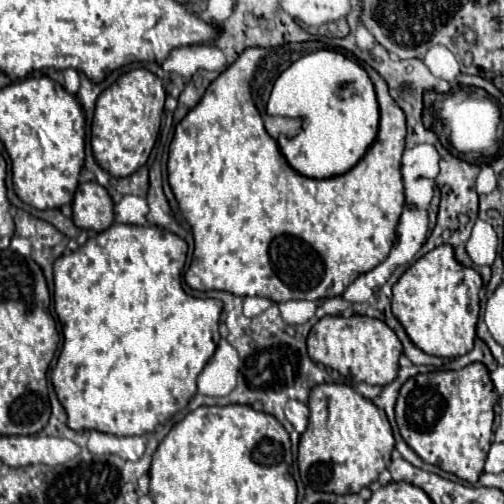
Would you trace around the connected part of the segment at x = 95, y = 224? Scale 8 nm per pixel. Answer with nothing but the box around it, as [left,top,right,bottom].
[72,182,114,232]

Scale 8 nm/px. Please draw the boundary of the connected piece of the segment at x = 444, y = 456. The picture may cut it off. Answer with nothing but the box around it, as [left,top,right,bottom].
[396,364,500,484]

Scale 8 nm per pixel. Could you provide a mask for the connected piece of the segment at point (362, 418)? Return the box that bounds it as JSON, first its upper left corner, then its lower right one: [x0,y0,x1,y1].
[298,384,395,494]

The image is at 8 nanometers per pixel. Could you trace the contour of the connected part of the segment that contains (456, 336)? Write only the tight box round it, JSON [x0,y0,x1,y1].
[392,244,482,358]

